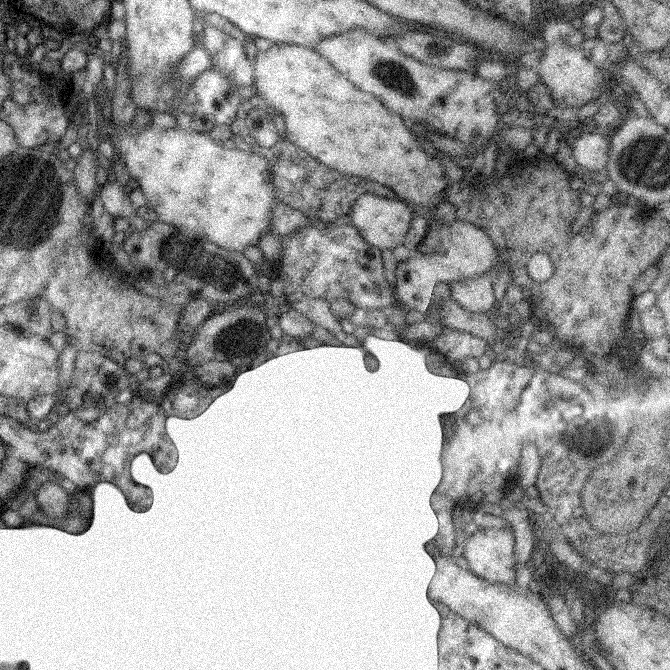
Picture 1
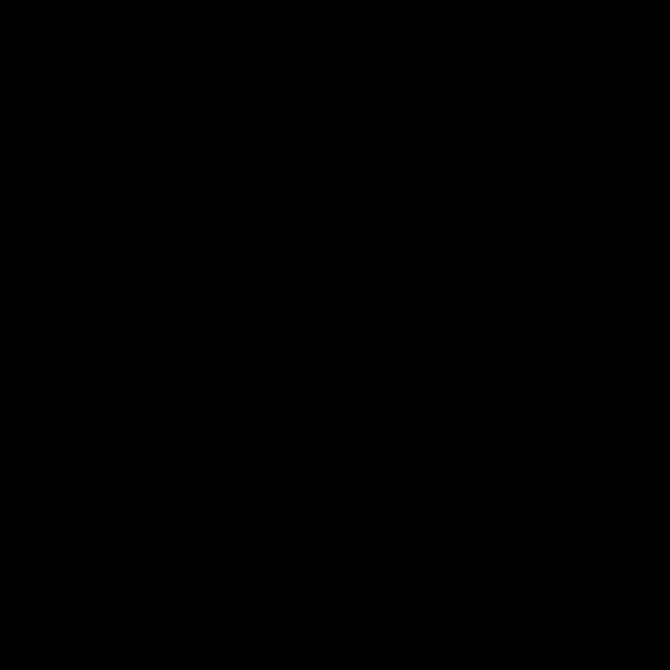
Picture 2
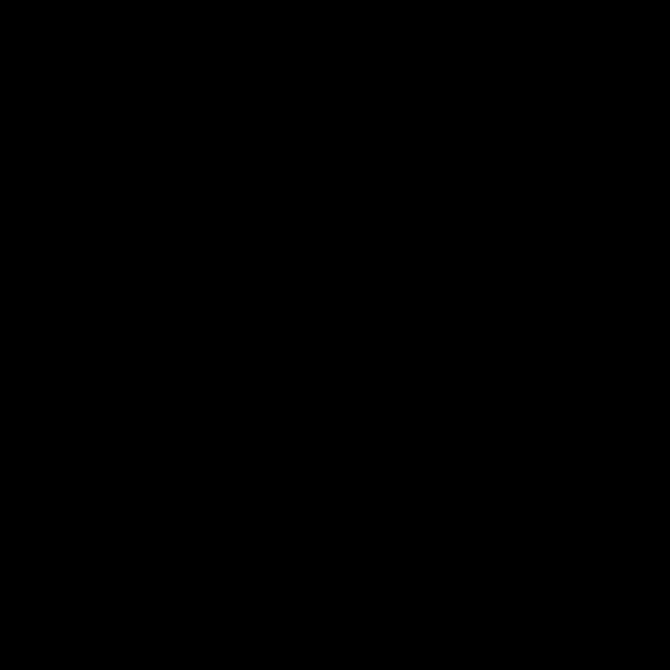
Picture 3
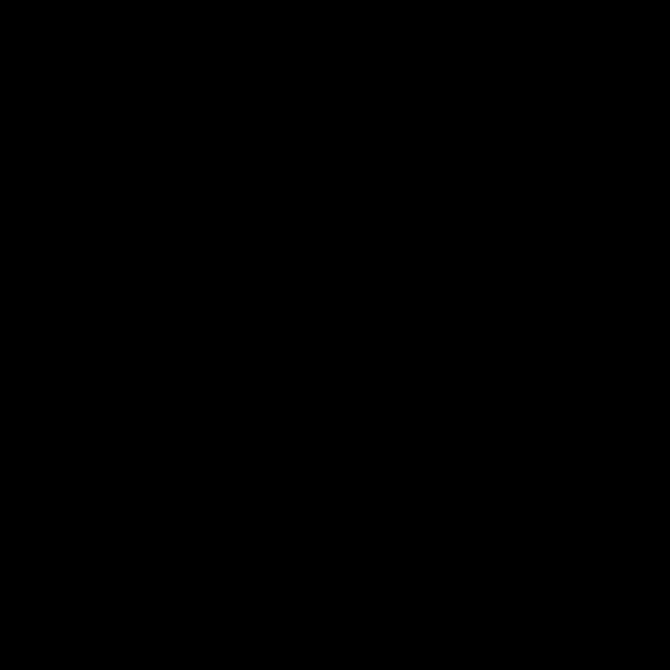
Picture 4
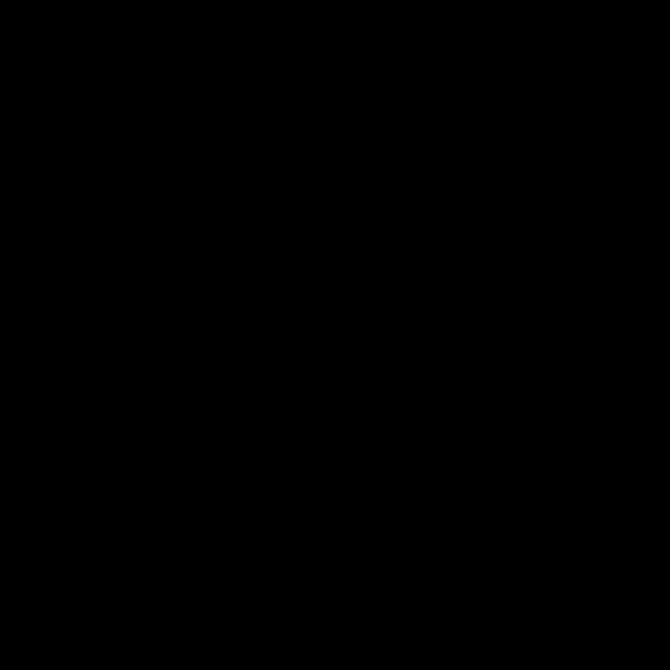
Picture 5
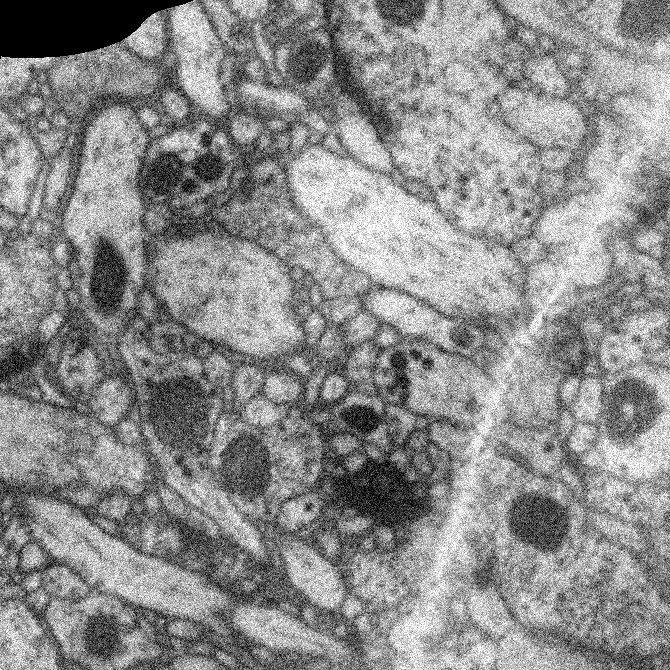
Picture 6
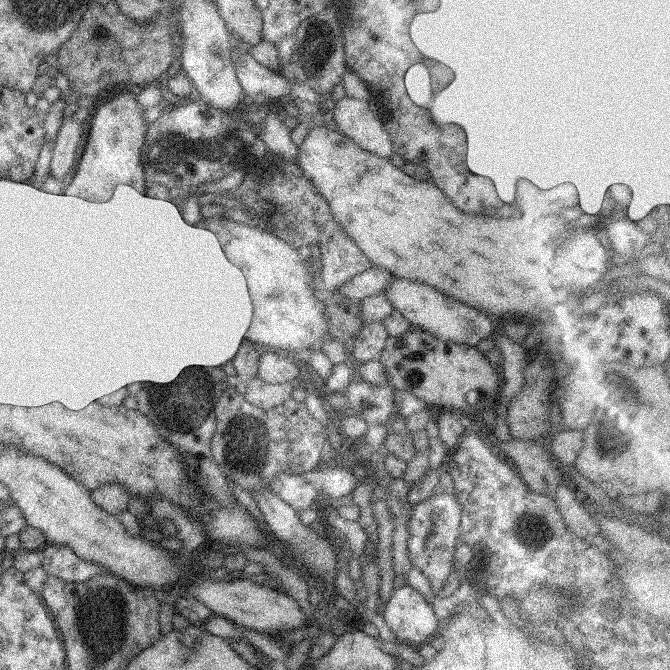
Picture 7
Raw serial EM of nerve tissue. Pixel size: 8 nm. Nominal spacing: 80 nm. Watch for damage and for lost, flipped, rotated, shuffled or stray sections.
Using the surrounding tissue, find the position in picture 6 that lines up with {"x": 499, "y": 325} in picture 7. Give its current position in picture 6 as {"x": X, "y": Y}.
{"x": 500, "y": 341}

